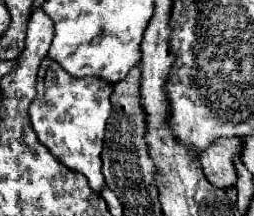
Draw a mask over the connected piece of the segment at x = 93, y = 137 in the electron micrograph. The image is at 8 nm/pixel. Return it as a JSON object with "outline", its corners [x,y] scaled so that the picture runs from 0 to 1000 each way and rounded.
{"outline":[[[177,269],[146,343],[146,444],[114,500],[130,602],[169,676],[240,741],[264,778],[343,815],[374,898],[413,880],[413,824],[398,806],[398,667],[413,630],[413,574],[437,528],[429,444],[445,389],[406,361],[295,361],[256,333],[224,287]]]}

